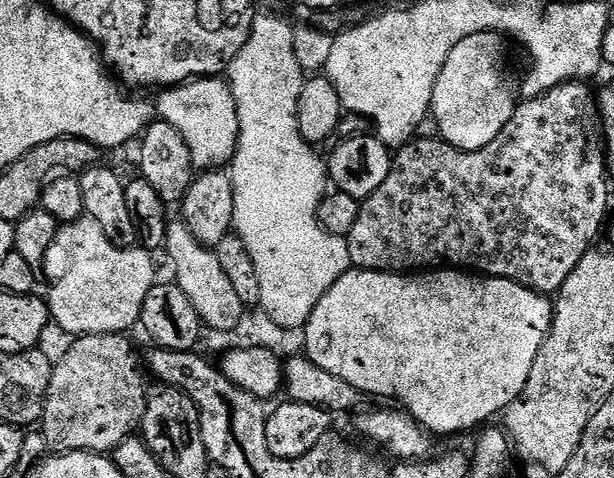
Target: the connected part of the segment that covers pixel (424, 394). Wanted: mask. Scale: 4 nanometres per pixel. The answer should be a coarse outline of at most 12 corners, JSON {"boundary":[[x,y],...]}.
{"boundary":[[349,268],[306,356],[433,435],[526,388],[553,309],[459,268]]}

